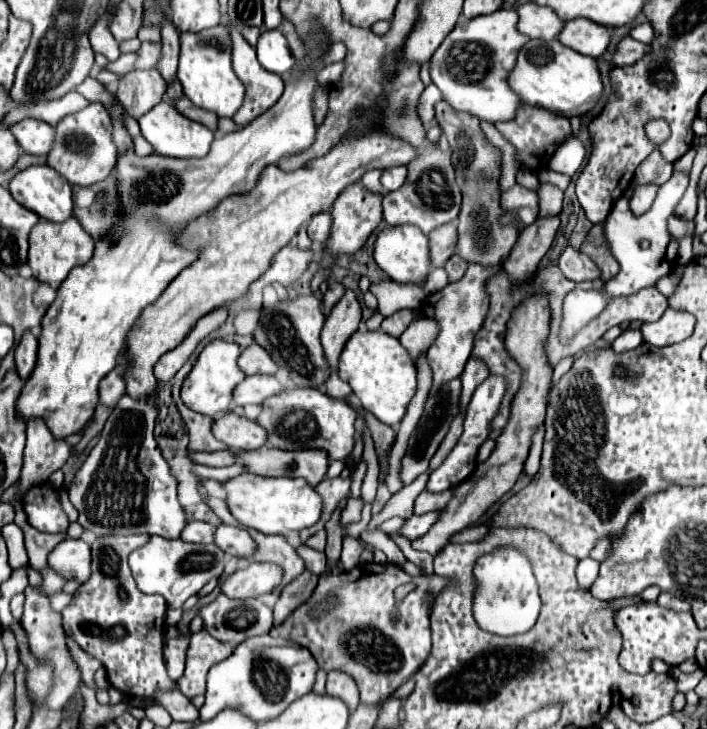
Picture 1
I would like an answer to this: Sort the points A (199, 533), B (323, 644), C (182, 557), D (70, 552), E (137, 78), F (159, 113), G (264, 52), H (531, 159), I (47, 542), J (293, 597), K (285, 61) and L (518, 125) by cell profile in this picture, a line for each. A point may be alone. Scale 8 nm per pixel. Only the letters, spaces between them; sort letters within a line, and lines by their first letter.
A
B
C
D
E
F
G K
H L
I
J

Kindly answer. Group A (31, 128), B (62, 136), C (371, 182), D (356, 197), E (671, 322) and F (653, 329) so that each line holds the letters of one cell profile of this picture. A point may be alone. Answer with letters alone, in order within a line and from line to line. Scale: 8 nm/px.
A
B
C
D
E F

